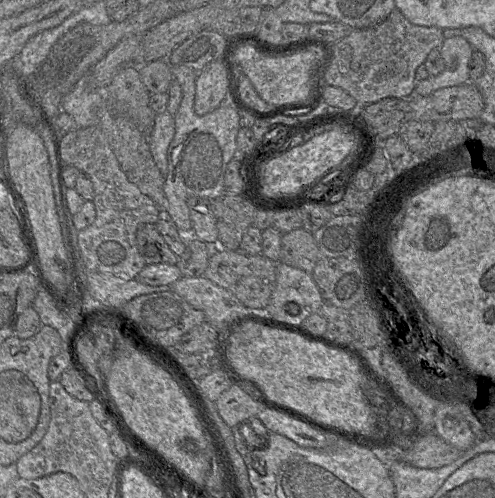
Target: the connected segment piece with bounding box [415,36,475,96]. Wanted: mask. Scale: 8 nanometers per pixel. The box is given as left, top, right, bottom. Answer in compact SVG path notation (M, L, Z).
M461 36L444 39L439 47L445 63L445 69L436 76L430 76L419 81L415 86L415 94L427 96L432 92L451 86L461 85L470 81L469 60L475 50Z

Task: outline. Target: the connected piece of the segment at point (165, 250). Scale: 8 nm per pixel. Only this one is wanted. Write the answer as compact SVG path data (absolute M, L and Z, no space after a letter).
M154 223L139 225L136 245L146 265L166 263L177 264L178 257L172 252Z

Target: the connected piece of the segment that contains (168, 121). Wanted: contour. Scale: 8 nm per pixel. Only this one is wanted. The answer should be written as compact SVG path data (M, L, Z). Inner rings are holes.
M167 111L162 113L157 113L154 119L154 125L148 136L148 145L153 157L153 160L161 172L162 176L166 177L167 174L167 149L171 143L175 133L174 117L169 114Z

